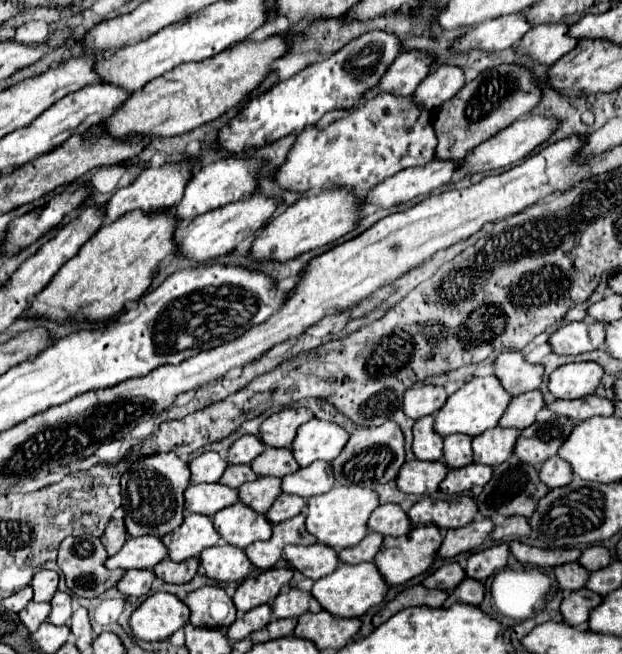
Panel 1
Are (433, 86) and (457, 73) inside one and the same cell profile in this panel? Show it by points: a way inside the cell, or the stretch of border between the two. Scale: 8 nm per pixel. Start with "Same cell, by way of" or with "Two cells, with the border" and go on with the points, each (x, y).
Same cell, by way of (442, 73)

